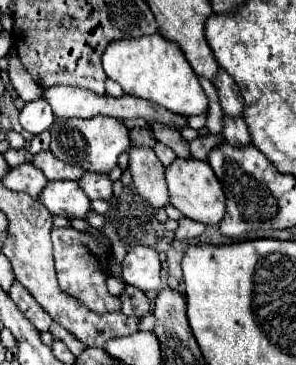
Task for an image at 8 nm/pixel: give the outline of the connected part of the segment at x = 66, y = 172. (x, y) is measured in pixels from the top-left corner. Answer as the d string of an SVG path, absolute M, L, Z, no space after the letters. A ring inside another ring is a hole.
M39 152L39 154L35 154L33 160L31 160L31 164L37 166L45 174L47 180L77 180L85 172L83 168L63 164L51 152Z

